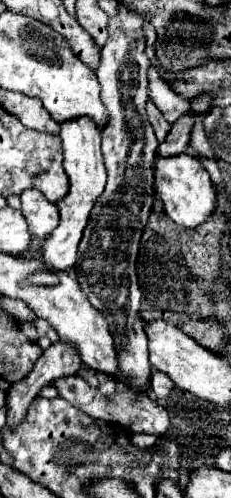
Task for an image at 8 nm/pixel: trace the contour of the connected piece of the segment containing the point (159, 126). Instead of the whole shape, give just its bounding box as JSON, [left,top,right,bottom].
[146,102,170,142]

